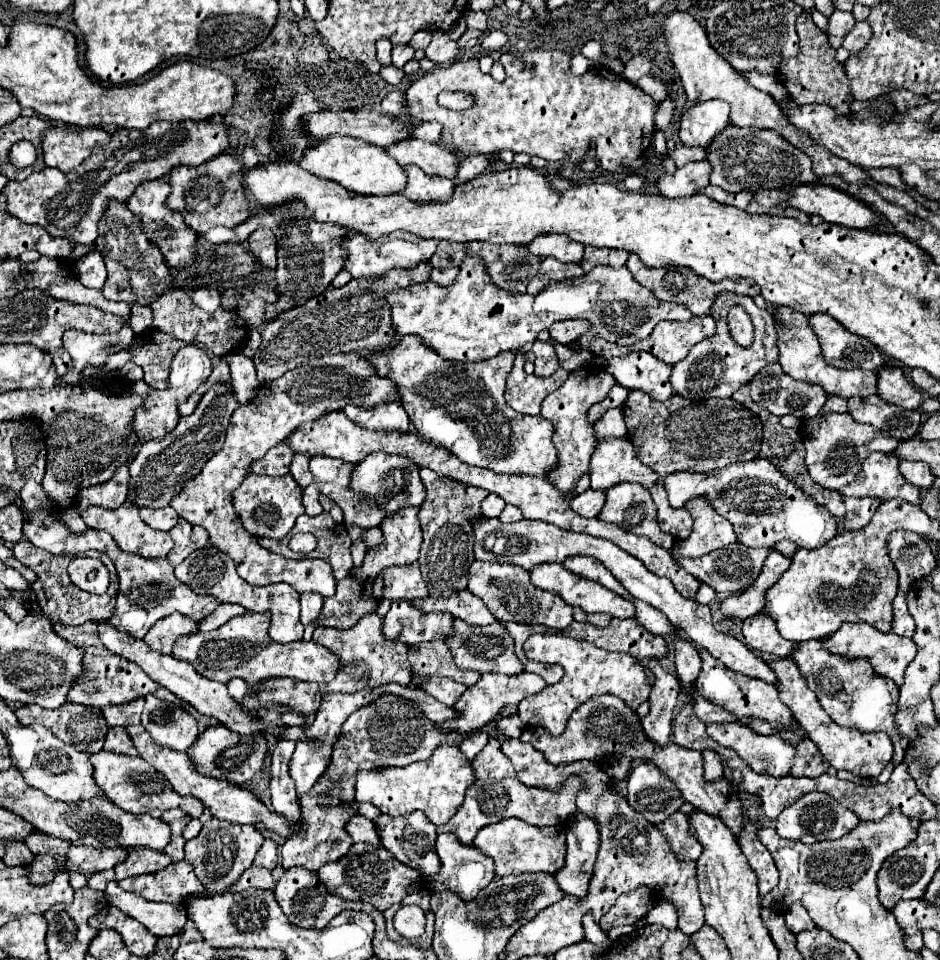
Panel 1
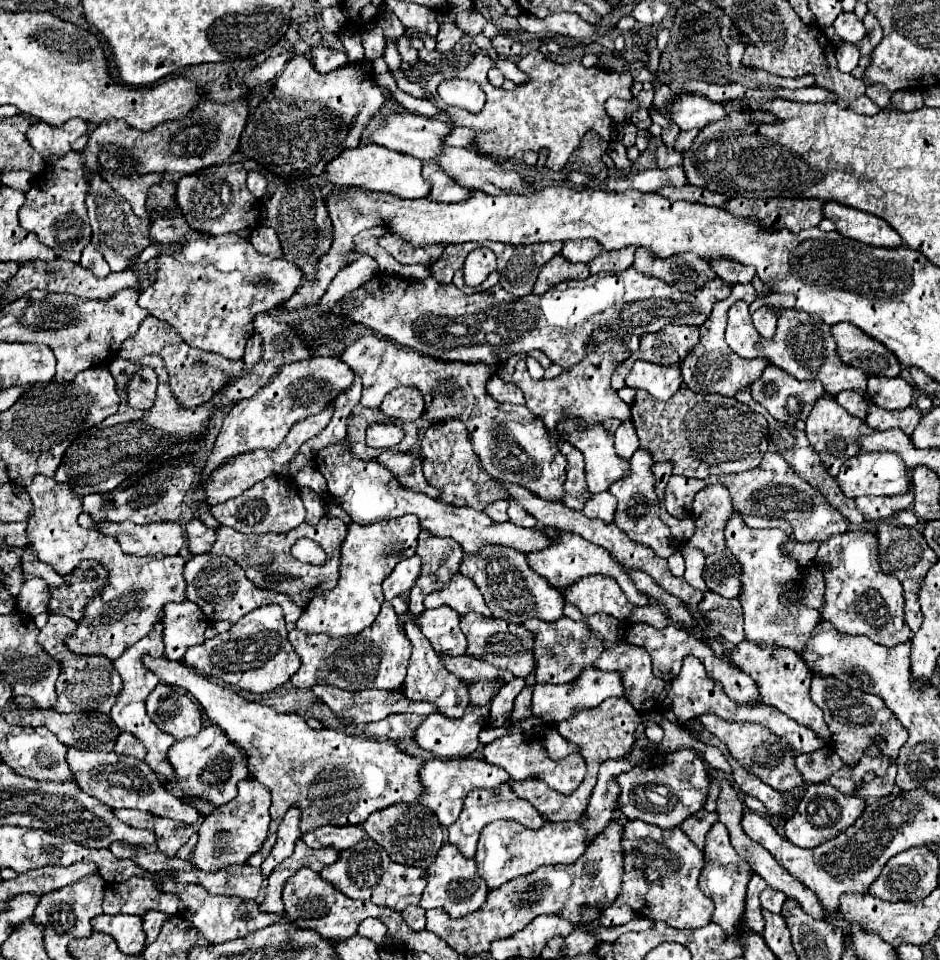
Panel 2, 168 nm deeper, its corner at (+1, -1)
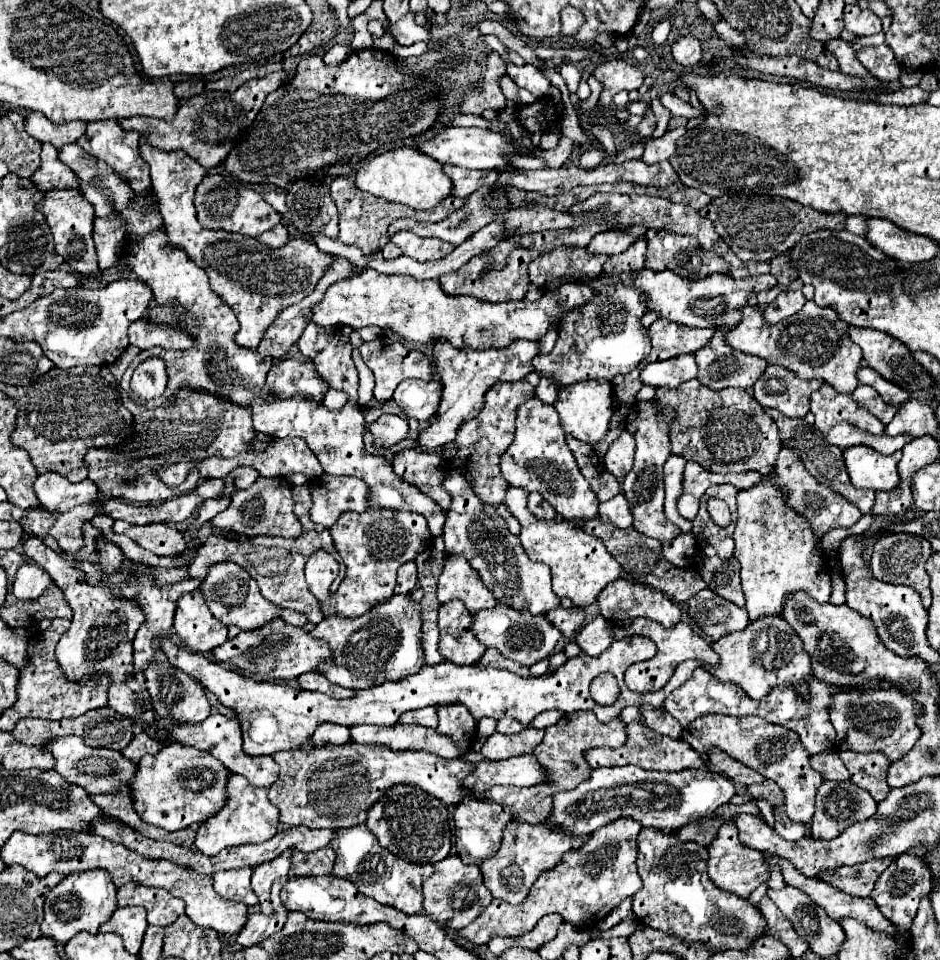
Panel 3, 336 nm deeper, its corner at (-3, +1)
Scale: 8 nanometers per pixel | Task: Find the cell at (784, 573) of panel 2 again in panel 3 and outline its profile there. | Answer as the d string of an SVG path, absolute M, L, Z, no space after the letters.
M751 487L745 491L739 491L737 495L737 527L733 533L735 541L735 557L741 563L741 585L745 593L745 609L749 611L749 619L757 621L761 617L777 617L783 615L785 599L797 591L807 593L811 599L827 601L831 595L831 577L823 559L823 549L819 541L809 533L809 525L801 515L795 511L789 511L785 507L785 497L781 495L779 487Z

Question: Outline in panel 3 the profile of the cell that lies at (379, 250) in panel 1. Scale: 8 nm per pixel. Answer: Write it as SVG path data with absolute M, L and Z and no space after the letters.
M399 231L391 237L391 241L403 251L403 255L415 261L437 261L453 251L453 245L441 241L437 237L419 237L411 231Z

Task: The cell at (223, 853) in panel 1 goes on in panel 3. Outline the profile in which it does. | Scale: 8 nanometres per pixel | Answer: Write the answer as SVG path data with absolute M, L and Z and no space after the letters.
M243 775L229 777L229 803L211 819L207 819L199 831L195 845L203 855L217 855L225 847L247 845L247 843L263 843L277 833L279 811L267 797L267 787L253 787Z

